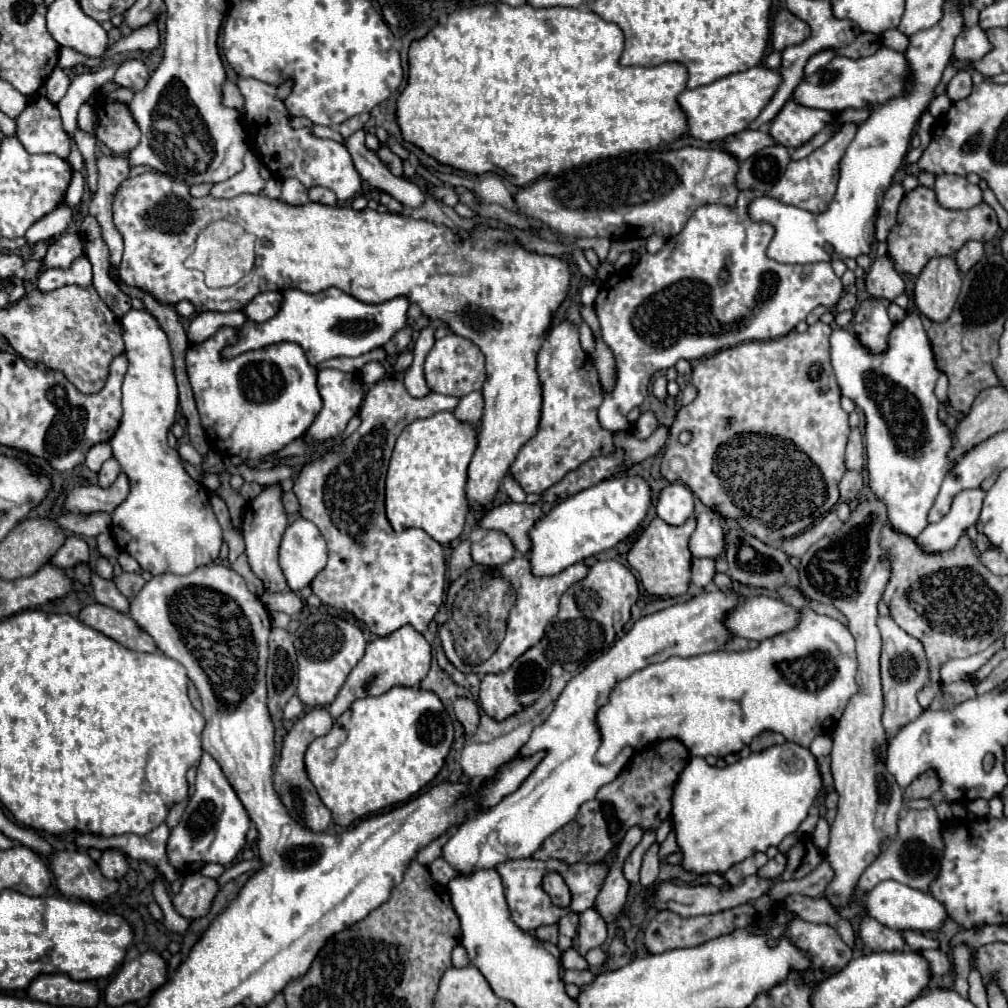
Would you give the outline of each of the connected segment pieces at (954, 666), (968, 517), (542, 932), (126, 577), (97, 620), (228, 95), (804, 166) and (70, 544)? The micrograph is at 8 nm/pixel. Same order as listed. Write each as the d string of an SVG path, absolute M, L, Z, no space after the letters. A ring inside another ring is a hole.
M998 639L994 641L986 651L982 653L976 653L976 655L970 655L970 657L964 657L964 659L950 659L946 661L942 667L940 667L940 681L942 683L956 683L956 681L964 681L968 679L970 675L974 675L986 661L992 659L992 655L996 651L1004 649L1004 641Z
M980 487L960 491L954 497L950 513L942 521L928 525L916 537L918 545L922 545L922 549L926 549L928 553L942 553L946 549L952 549L958 543L958 539L966 533L966 527L978 521L978 513L982 509L984 497L986 491Z
M554 923L554 925L544 925L544 927L538 927L538 929L534 931L534 935L536 935L536 937L540 937L540 939L544 939L544 941L556 943L556 941L558 941L558 923Z
M124 571L122 575L114 577L114 583L116 583L116 587L120 589L120 593L122 593L122 595L126 595L128 599L132 599L132 597L138 593L138 589L142 589L144 579L142 579L142 575L126 573L126 571Z
M100 603L86 605L80 611L78 619L132 651L146 651L146 653L158 651L154 639L144 629L140 629L134 619L130 619L126 613L118 613L112 607Z
M226 79L224 85L222 85L222 105L234 107L234 109L242 107L242 97L240 97L236 85L230 79Z
M844 123L842 129L830 141L826 141L822 147L814 149L808 157L804 157L800 161L790 161L782 179L766 195L778 197L782 203L788 203L788 205L798 205L800 209L810 209L816 215L824 213L834 199L836 185L838 185L838 173L840 173L840 159L842 159L846 147L850 145L850 141L854 139L856 129L858 129L856 123Z
M68 537L62 549L52 557L52 565L64 571L72 571L76 565L88 563L88 545L78 537Z

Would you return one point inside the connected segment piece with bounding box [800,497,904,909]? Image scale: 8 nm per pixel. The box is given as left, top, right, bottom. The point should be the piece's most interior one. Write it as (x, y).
(847, 571)

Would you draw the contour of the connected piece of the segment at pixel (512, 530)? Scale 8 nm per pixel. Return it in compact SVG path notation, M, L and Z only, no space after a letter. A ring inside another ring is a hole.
M506 503L500 507L490 509L480 525L484 529L498 529L504 531L516 545L516 549L526 555L532 549L530 541L530 529L540 521L542 517L540 505L528 505L528 503Z

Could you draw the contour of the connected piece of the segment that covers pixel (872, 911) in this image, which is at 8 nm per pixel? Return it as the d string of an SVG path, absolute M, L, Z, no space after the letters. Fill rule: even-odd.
M882 881L872 891L868 891L866 893L866 913L874 917L876 921L880 921L882 925L896 929L896 931L904 931L904 929L936 931L948 919L946 913L942 913L942 905L938 905L938 901L934 901L930 893L910 889L908 885L902 885L898 881Z

